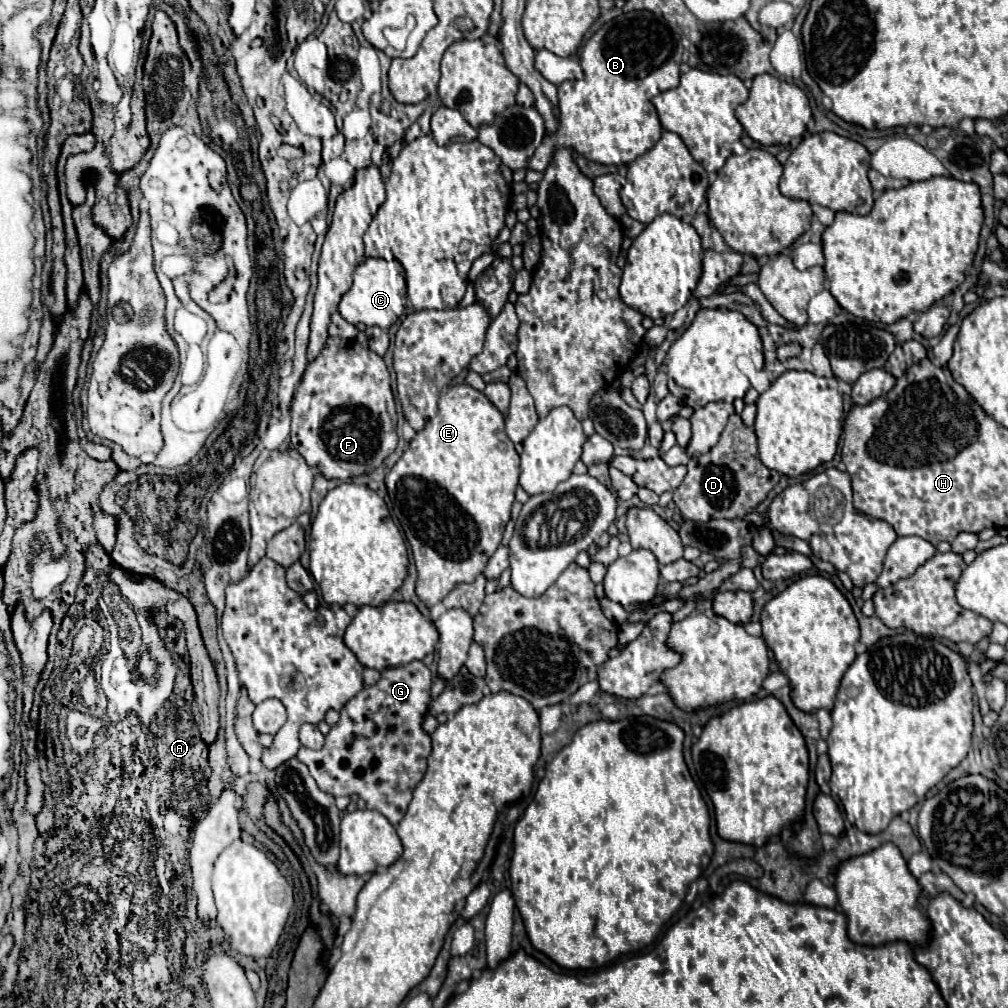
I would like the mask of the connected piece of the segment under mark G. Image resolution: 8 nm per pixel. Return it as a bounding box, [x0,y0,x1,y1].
[297,661,431,825]

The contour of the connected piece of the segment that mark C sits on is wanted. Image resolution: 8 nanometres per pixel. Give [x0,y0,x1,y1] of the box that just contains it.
[339,259,407,329]

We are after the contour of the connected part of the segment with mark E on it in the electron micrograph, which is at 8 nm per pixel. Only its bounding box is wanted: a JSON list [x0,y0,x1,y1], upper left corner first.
[385,385,519,605]

